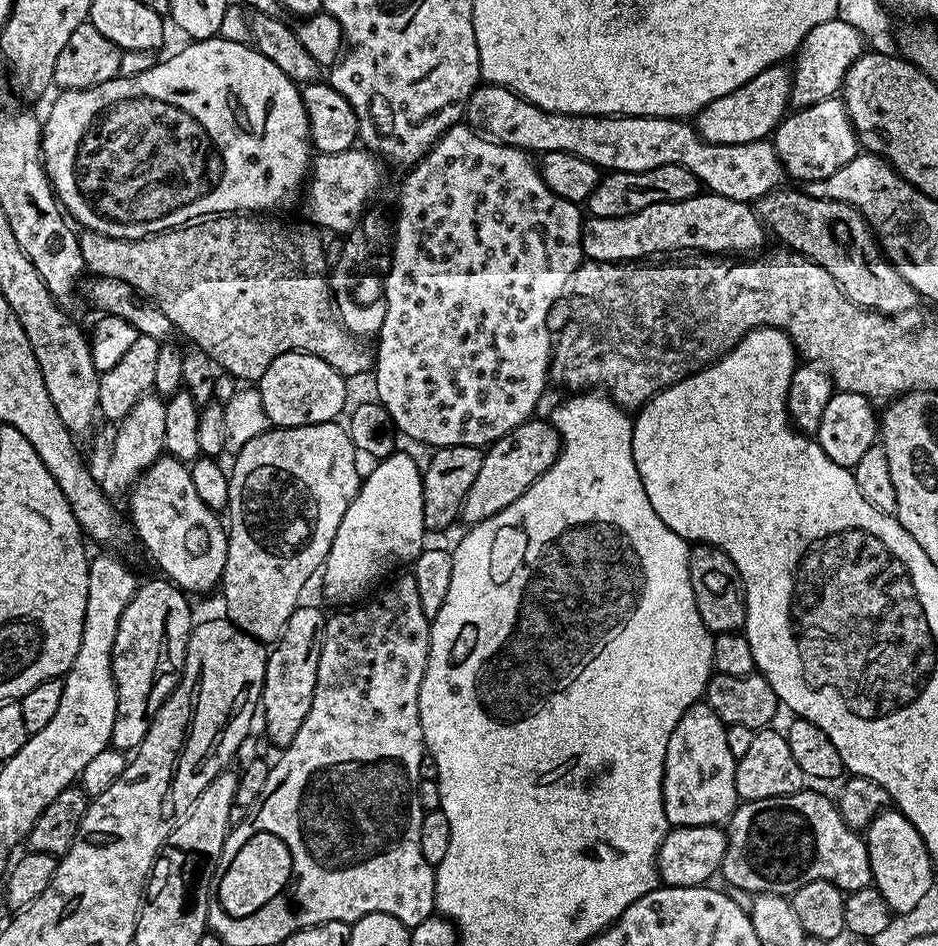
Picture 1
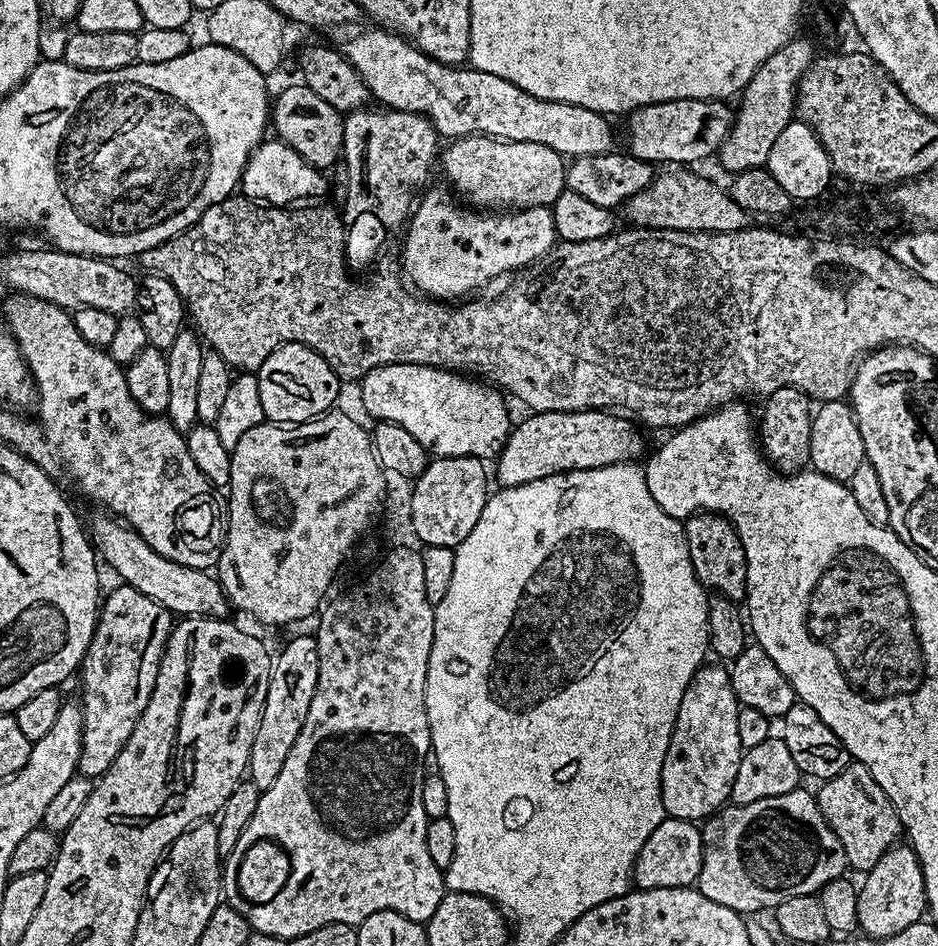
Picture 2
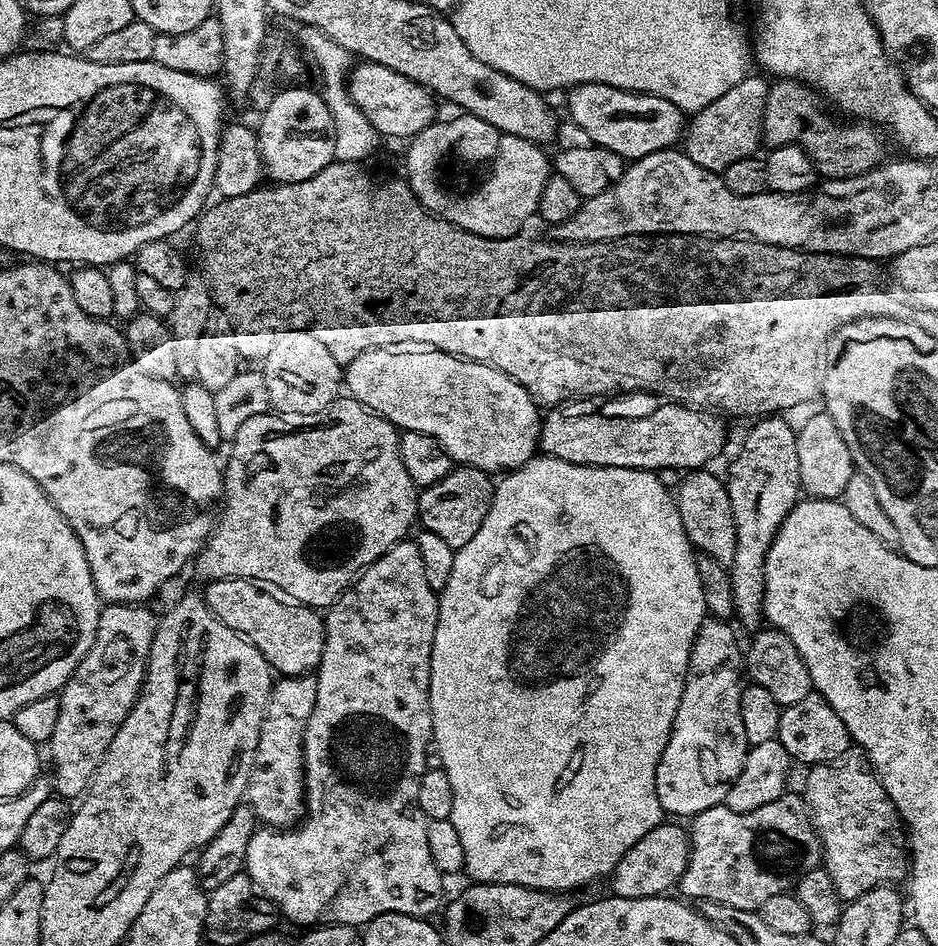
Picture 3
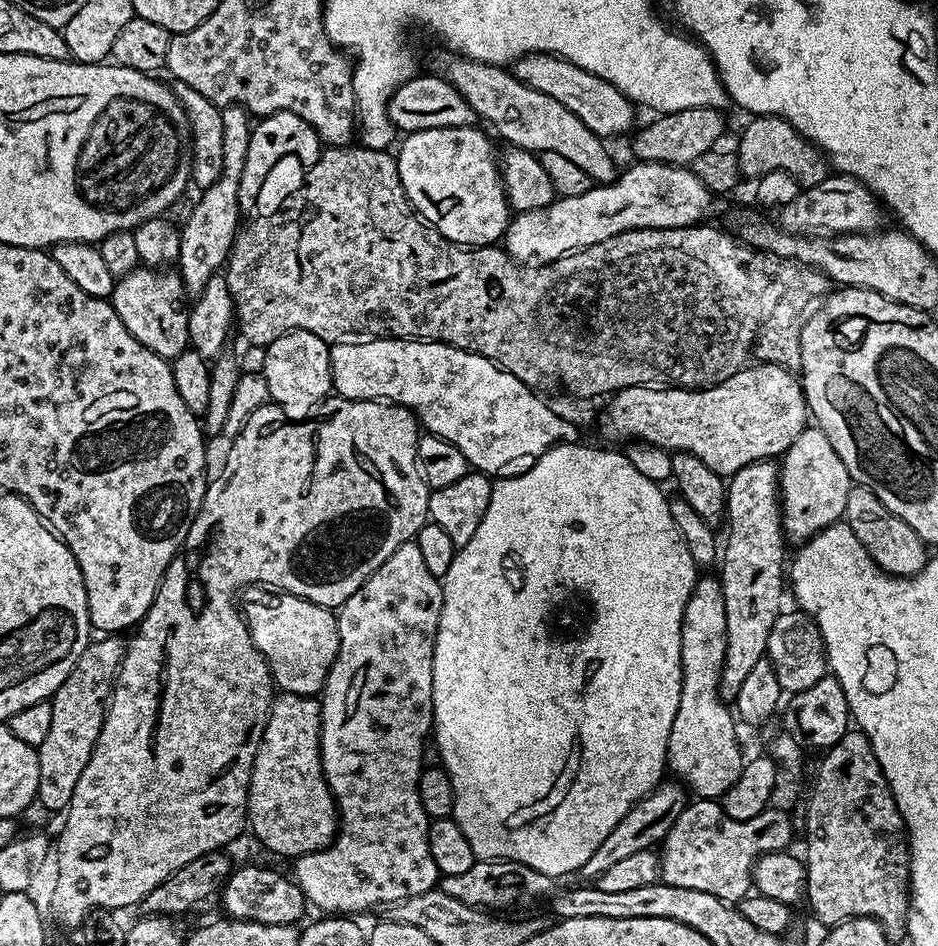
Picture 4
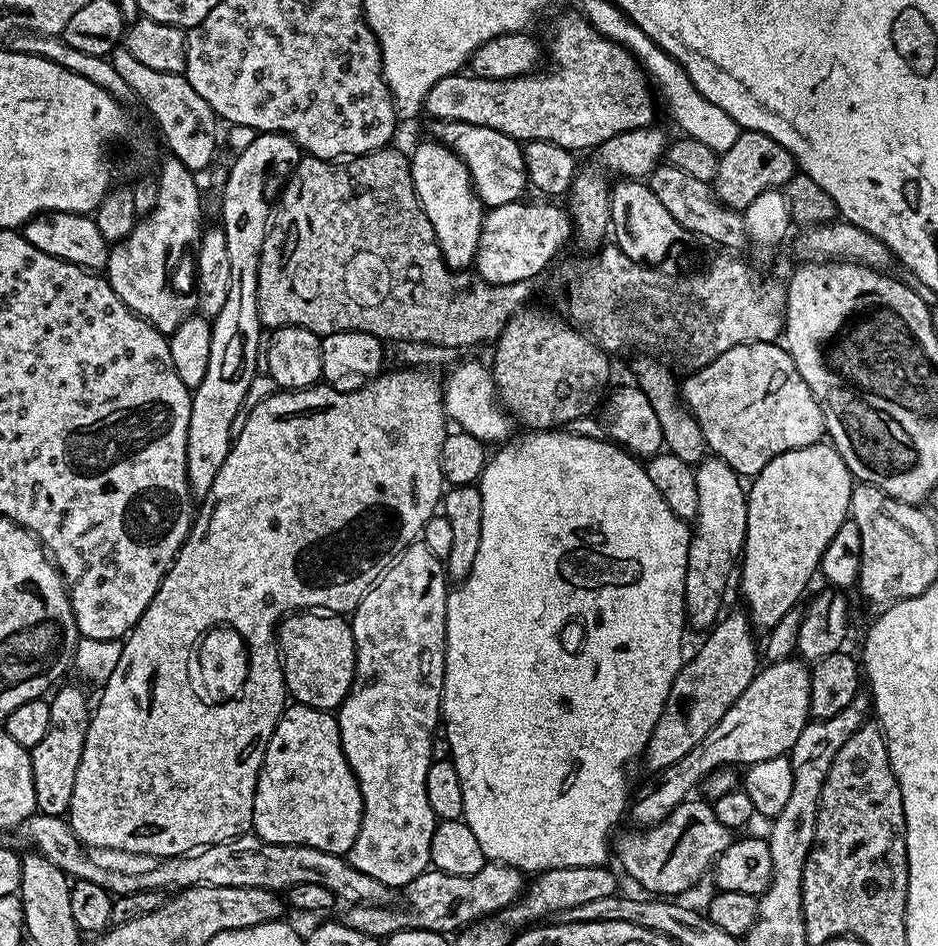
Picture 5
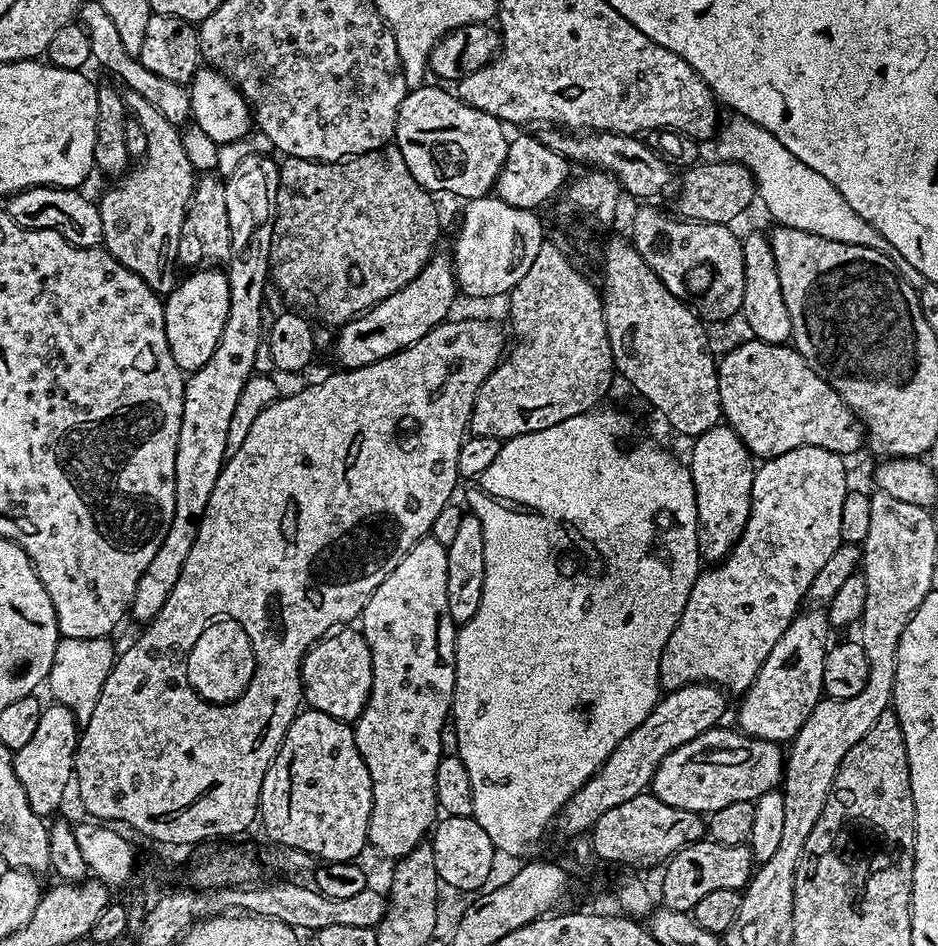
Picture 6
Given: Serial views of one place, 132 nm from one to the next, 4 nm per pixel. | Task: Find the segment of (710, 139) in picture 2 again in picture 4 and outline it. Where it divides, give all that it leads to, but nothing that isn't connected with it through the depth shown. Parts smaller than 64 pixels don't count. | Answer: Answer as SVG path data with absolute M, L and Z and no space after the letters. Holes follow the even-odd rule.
M526 52L514 61L510 71L518 78L518 82L530 86L530 90L547 94L549 98L554 98L554 102L562 102L566 110L578 114L578 118L582 118L582 122L586 122L586 126L594 130L596 136L609 138L608 136L620 136L623 132L633 131L632 119L635 118L637 109L632 101L627 100L614 86L610 86L610 82L598 78L598 74L590 74L590 70L582 70L582 66L574 66L574 62L563 60L561 56L551 56L548 52Z

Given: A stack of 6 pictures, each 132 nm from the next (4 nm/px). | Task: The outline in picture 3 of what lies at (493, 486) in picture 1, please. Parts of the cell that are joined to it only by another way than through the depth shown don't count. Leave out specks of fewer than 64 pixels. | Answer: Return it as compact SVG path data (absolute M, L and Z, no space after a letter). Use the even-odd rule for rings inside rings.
M577 398L568 403L549 407L540 422L539 451L546 456L562 458L566 462L585 464L591 468L684 468L700 470L724 448L724 424L717 413L711 410L693 408L675 402L661 403L661 408L648 412L645 416L603 416L596 409L597 401L592 398Z

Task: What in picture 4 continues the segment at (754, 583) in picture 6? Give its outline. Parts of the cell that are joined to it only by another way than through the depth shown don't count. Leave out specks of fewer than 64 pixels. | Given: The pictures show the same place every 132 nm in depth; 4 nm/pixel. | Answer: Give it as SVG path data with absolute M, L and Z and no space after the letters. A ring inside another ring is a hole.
M815 426L805 427L804 432L798 434L798 438L784 453L779 469L780 522L784 525L784 535L789 541L806 541L843 517L846 498L850 494L854 481L852 475L846 470L846 466L842 466L842 458L838 458L837 451L834 450L834 446L830 446L830 438L826 438L823 430Z

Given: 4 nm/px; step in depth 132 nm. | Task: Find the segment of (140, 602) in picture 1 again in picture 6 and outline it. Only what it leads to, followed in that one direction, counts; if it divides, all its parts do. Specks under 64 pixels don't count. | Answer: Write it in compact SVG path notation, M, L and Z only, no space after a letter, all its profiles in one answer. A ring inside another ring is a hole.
M55 702L49 703L49 705L49 708L47 705L41 711L38 727L34 729L30 742L26 742L26 746L22 746L22 750L18 750L12 757L14 774L18 778L18 782L22 782L22 790L26 790L26 802L30 802L30 810L34 810L34 814L38 814L41 818L51 817L56 814L51 814L51 812L59 810L68 788L70 792L70 785L73 783L76 771L76 741L78 739L76 716L66 706Z

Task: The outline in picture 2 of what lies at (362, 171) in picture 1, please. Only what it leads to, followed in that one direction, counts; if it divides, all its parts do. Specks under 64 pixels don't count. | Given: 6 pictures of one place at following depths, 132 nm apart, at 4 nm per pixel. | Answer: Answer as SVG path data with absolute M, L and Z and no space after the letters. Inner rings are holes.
M265 138L260 141L260 145L250 154L250 158L240 175L238 188L247 199L253 202L263 202L269 206L292 206L297 202L311 201L308 200L311 196L322 195L328 188L327 182L324 181L324 176L325 173L321 169L308 164L306 158L302 158L302 154L298 154L298 150L294 150L286 142L282 142L279 138Z

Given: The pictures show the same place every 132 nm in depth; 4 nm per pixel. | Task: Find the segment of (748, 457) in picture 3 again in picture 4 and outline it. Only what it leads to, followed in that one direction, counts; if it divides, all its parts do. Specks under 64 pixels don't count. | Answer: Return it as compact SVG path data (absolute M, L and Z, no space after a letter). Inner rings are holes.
M775 459L771 460L759 460L758 462L754 462L750 466L742 466L742 470L738 470L731 478L727 481L726 484L726 528L728 524L728 541L723 541L722 544L722 563L719 565L720 572L718 571L718 579L720 581L720 585L722 586L722 594L726 598L726 630L728 631L728 653L726 654L726 658L724 659L724 669L722 670L722 674L720 675L720 694L724 697L725 701L732 702L735 701L736 695L738 694L738 690L742 690L742 681L746 678L746 674L750 674L750 669L757 664L758 661L765 659L765 652L767 650L767 639L770 638L770 630L774 627L774 622L779 618L782 613L782 606L780 603L783 602L784 596L786 600L786 556L784 560L784 544L786 545L786 537L784 535L784 525L780 522L780 469L778 467L777 461Z

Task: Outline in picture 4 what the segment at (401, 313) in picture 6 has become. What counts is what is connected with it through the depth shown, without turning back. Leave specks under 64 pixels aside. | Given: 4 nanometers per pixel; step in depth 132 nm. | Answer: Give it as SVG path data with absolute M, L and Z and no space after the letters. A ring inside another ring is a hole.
M473 126L409 132L403 137L404 145L402 140L400 152L396 156L398 174L412 207L444 239L469 248L495 245L503 237L510 219L508 195L504 192L497 153L496 156L492 153L492 144L488 141L487 134L478 129L479 127Z

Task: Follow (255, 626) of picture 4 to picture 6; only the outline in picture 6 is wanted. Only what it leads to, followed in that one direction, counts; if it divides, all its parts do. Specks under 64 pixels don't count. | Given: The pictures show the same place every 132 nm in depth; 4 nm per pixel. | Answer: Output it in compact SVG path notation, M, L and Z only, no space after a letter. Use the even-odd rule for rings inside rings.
M344 626L316 641L304 655L300 667L300 680L304 683L302 700L308 708L330 714L330 718L355 722L370 698L373 678L372 655L363 631Z

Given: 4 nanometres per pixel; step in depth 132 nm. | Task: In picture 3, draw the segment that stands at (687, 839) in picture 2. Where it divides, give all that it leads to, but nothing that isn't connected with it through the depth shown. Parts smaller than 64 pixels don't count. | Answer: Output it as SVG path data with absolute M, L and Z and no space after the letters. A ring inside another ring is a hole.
M662 822L650 830L630 850L626 850L619 862L614 866L610 877L611 895L622 898L650 898L651 896L663 896L671 893L677 887L682 874L688 865L688 859L692 856L692 841L687 827L680 822Z

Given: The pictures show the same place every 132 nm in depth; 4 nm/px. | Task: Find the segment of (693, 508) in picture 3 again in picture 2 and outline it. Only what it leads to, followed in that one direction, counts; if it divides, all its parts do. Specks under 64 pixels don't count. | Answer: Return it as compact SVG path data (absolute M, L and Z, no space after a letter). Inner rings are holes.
M698 512L683 521L683 525L690 550L690 562L701 584L709 593L726 596L737 602L743 601L748 590L746 554L742 550L742 542L731 520L718 512Z

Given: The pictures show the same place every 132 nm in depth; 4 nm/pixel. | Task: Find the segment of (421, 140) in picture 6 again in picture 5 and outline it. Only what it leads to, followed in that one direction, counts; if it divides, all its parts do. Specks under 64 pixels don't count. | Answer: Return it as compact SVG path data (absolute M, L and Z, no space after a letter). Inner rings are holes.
M432 120L430 126L436 135L433 137L447 148L451 148L453 154L467 166L476 196L485 209L514 204L523 197L520 195L523 194L524 187L529 187L530 181L521 141L510 138L498 130L466 122Z

